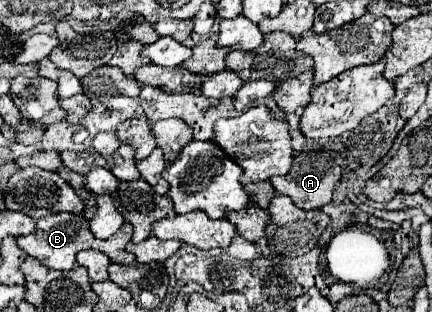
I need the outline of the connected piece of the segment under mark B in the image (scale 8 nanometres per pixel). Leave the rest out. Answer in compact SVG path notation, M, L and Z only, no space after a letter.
M57 213L57 215L47 215L45 219L37 221L37 229L31 235L19 237L17 245L31 257L39 259L43 265L49 269L59 269L59 271L71 271L75 265L75 257L83 249L91 249L95 237L89 229L89 221L83 215L73 215L73 213Z

